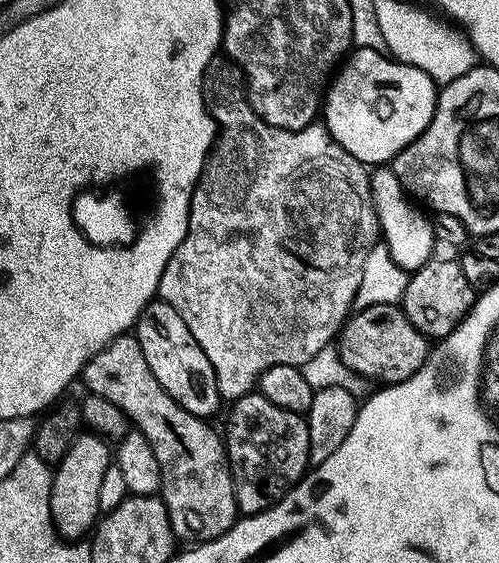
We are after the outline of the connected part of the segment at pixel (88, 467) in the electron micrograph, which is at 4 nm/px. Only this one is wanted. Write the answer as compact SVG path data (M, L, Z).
M92 432L78 433L67 456L63 456L63 460L56 463L50 494L50 512L53 513L53 523L61 538L84 539L94 529L102 513L99 488L103 484L103 472L107 472L110 465L110 443Z

